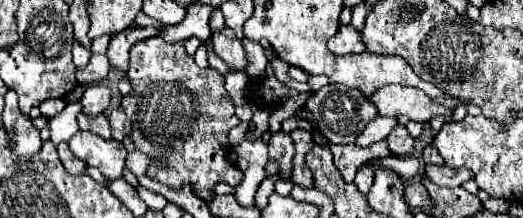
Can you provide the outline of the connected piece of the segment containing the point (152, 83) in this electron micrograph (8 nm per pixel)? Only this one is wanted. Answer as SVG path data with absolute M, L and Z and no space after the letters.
M151 37L131 47L127 77L133 89L129 95L121 99L121 109L131 119L129 139L133 141L135 149L151 159L145 173L147 177L167 185L169 189L181 189L185 185L191 185L195 193L205 201L209 201L215 183L223 181L229 185L237 185L243 179L243 173L237 169L237 165L229 161L231 145L227 141L229 131L237 127L241 121L235 115L235 105L231 103L231 97L223 87L223 75L219 71L211 67L207 69L197 67L193 57L185 53L181 41L165 43L159 37Z

